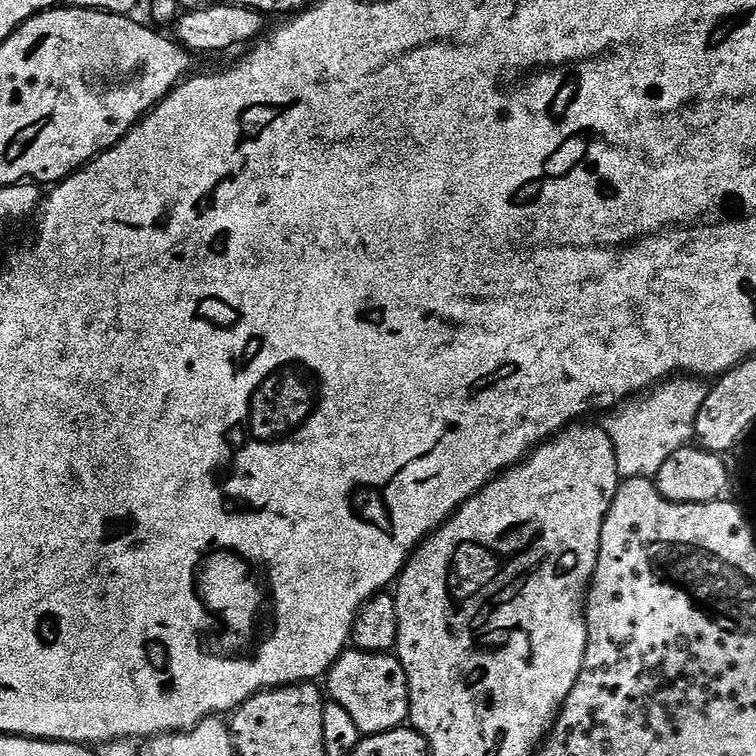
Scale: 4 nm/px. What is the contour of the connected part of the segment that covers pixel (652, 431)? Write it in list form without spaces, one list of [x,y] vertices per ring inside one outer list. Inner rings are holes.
[[[683,374],[657,383],[655,388],[631,397],[607,413],[608,437],[614,442],[614,454],[621,477],[654,478],[662,470],[662,462],[695,437],[698,410],[706,402],[709,385],[703,379]]]

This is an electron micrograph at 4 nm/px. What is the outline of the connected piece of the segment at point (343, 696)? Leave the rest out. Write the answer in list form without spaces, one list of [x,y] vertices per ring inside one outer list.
[[[345,650],[328,669],[327,680],[327,695],[338,706],[342,706],[350,718],[354,718],[358,730],[364,736],[388,732],[392,728],[401,727],[409,719],[408,679],[406,670],[395,654]]]

